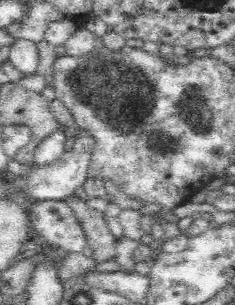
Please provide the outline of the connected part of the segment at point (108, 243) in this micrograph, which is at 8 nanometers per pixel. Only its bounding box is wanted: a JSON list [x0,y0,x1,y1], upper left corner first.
[61,192,116,261]

